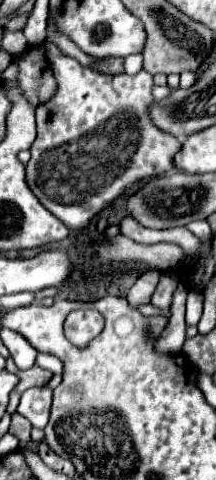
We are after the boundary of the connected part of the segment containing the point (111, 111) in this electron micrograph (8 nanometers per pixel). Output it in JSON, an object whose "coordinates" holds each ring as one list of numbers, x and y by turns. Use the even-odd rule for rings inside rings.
{"coordinates":[[43,41,35,47,43,51,57,81,57,91,49,101,37,107,37,139,29,149,31,159,25,165,27,185,41,201,41,205,51,211,59,221,63,221,71,231,83,231,93,217,97,217,135,181,169,171,171,157,175,155,175,151,179,151,181,143,173,135,163,135,163,131,155,131,155,127,147,123,147,115,143,115,143,107,153,99,151,73,139,71,137,75,107,75,95,69,81,67,79,61,65,55,51,41],[95,187,104,188,102,192,95,194]]}

